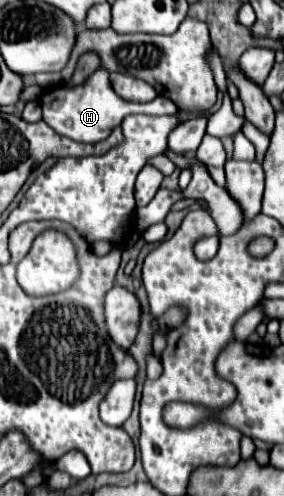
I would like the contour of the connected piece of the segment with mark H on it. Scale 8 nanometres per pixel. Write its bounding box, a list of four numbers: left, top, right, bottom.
[41,67,177,143]

